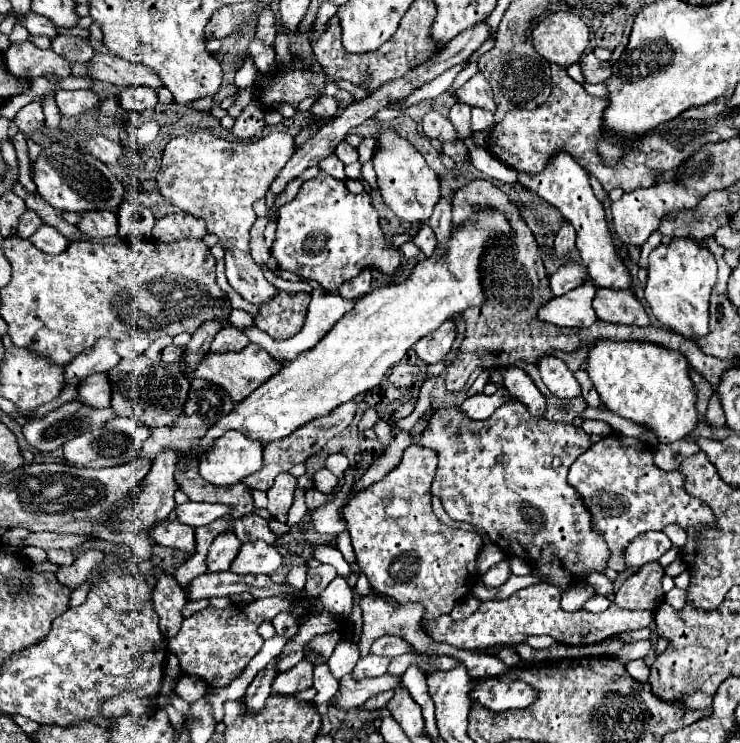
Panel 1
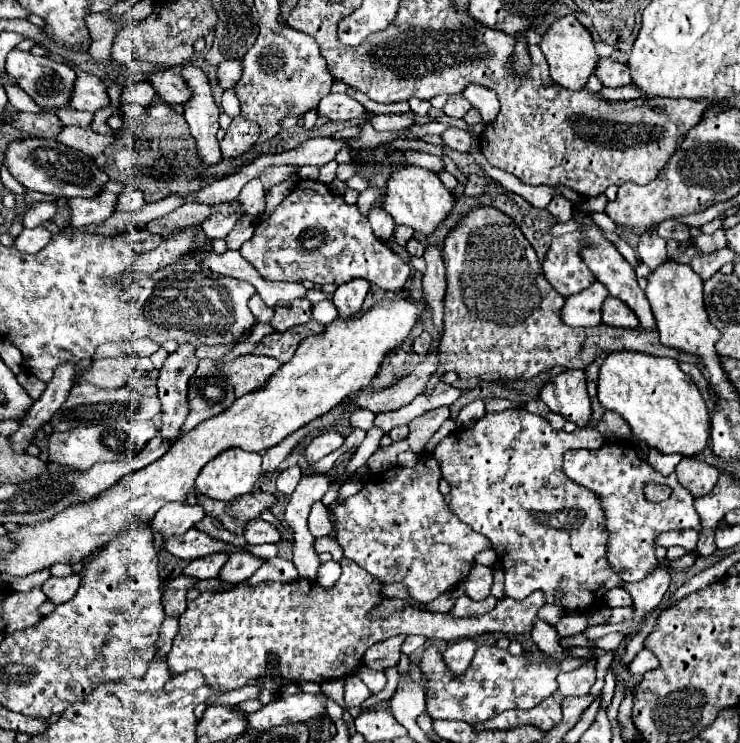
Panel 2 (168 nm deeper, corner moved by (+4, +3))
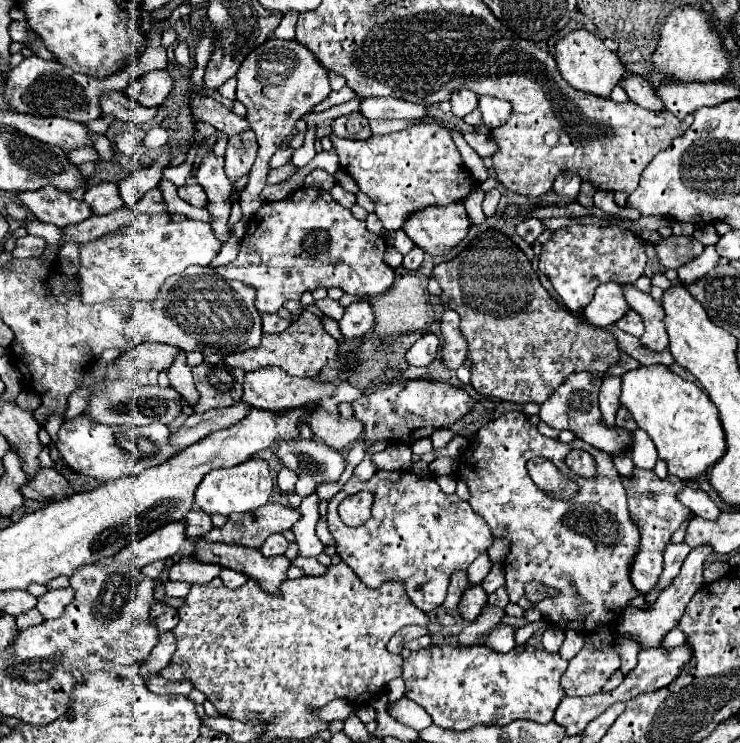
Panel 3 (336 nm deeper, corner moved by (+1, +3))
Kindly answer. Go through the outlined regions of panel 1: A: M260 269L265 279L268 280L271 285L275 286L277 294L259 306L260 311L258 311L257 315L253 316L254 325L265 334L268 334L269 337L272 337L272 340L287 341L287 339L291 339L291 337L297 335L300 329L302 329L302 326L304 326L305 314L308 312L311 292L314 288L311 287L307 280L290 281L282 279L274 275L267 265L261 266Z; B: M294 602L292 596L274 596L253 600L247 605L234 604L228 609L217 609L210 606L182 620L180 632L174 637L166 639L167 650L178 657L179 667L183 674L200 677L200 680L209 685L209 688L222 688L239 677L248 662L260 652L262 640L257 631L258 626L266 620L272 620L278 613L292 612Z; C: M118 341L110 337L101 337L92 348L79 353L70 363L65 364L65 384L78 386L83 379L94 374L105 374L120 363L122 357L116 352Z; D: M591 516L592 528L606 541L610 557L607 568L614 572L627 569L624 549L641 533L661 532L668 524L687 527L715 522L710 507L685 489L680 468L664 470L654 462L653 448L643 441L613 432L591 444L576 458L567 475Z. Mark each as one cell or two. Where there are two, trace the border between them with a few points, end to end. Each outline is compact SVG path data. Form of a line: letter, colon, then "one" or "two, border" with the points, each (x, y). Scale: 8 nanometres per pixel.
A: two, border (277, 290), (307, 292), (310, 295)
B: one
C: one
D: one

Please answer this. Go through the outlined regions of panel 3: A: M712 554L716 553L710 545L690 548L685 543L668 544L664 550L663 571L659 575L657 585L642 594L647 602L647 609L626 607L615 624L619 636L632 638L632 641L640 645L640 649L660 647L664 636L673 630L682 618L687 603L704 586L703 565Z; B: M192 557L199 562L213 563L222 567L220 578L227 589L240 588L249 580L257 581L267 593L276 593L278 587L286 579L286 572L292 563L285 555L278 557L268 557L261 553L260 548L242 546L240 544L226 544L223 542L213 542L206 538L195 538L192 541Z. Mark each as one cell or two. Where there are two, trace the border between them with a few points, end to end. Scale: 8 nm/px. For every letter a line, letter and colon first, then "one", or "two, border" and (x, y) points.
A: two, border (691, 548), (684, 557), (678, 573), (648, 609)
B: two, border (222, 567), (235, 569), (238, 572), (242, 572), (248, 578)

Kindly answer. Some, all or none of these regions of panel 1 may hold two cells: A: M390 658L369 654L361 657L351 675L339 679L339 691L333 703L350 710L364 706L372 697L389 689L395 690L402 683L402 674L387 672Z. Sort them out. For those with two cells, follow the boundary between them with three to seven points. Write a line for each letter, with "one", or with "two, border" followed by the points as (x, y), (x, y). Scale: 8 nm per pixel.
A: two, border (386, 672), (379, 676), (366, 677), (359, 680), (354, 679), (351, 673)

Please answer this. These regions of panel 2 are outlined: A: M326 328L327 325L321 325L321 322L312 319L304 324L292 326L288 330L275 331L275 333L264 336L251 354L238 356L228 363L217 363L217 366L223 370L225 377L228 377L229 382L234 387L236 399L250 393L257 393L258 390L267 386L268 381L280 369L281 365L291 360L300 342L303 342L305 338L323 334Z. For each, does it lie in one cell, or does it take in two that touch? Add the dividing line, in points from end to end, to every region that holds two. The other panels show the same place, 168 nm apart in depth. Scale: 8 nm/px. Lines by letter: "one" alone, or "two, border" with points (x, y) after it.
A: two, border (251, 354), (274, 357), (281, 364)

